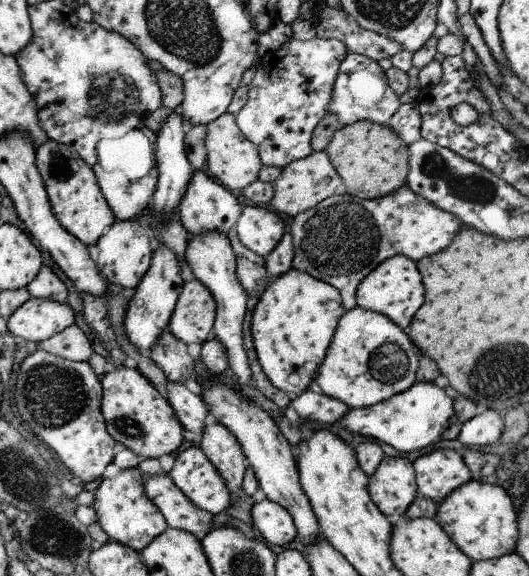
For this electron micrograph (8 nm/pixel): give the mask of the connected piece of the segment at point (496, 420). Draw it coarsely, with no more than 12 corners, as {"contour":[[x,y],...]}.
{"contour":[[488,409],[463,423],[457,439],[486,446],[501,438],[501,414]]}

